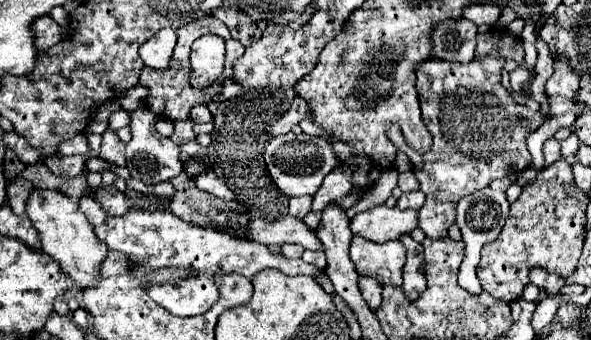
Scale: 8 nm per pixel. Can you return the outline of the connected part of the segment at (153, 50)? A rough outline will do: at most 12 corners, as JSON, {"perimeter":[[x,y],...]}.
{"perimeter":[[166,27],[140,47],[150,69],[168,69],[176,33]]}

